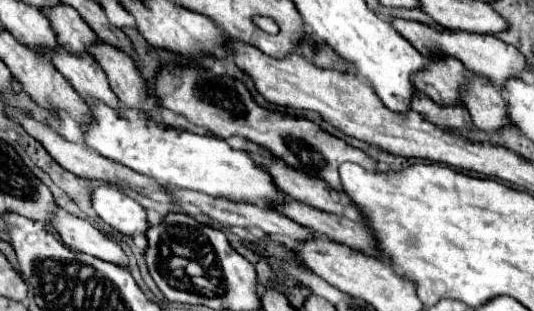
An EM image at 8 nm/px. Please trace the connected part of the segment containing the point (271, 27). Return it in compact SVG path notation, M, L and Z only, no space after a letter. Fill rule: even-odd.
M253 17L253 23L259 27L259 29L263 29L265 33L271 33L271 35L275 35L277 31L279 31L279 25L271 19L271 17Z

